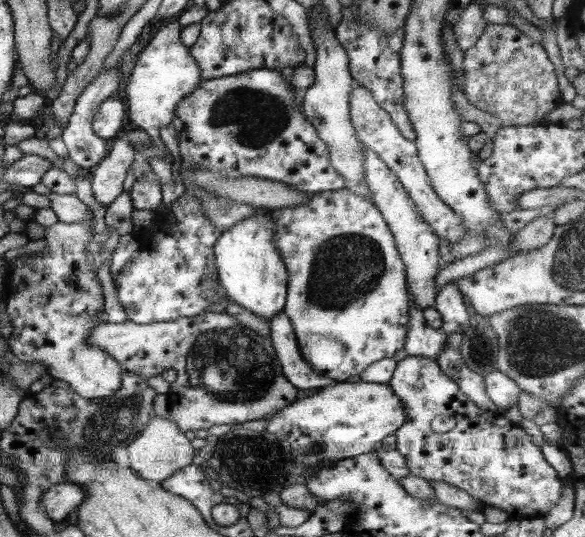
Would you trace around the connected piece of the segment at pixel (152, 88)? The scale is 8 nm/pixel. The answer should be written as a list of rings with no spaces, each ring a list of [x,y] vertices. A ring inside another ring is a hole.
[[[170,20],[156,30],[153,40],[140,51],[140,56],[132,68],[128,83],[124,86],[126,93],[128,119],[137,128],[144,130],[150,141],[160,138],[160,127],[172,124],[176,105],[200,87],[202,72],[198,62],[190,55],[190,49],[181,41],[181,24]],[[156,134],[156,136],[154,136]]]

